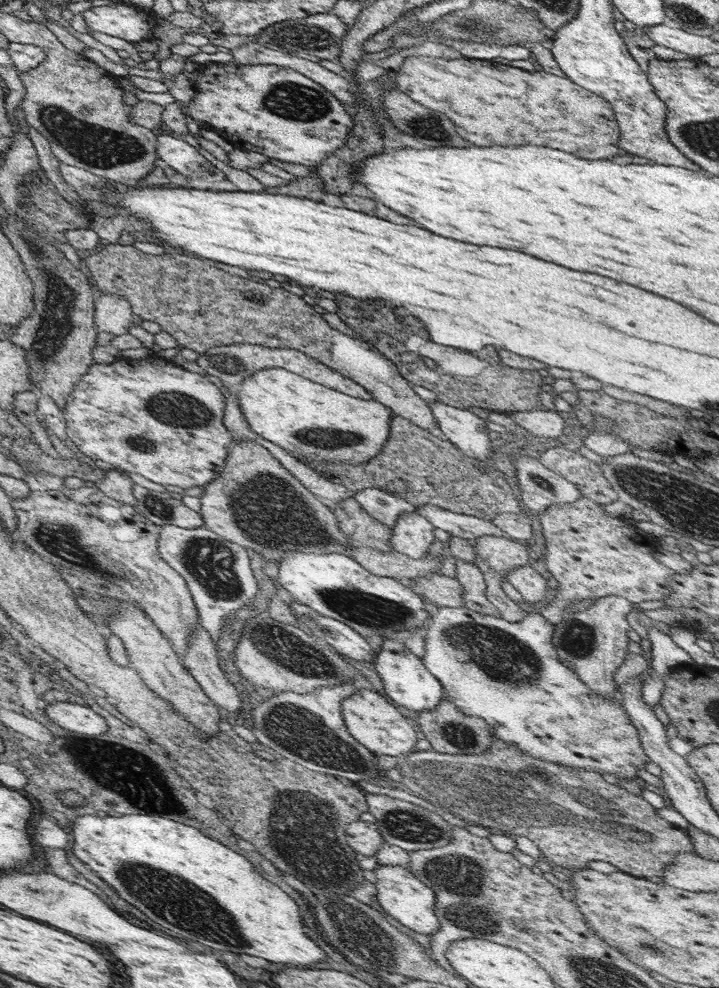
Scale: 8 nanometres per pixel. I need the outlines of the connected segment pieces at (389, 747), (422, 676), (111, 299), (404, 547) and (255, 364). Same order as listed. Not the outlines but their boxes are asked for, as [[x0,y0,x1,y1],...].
[[341,688,417,761],[373,639,445,713],[95,293,134,336],[390,512,435,560],[196,343,373,400]]

